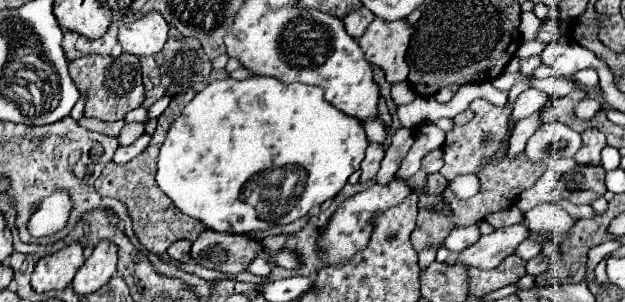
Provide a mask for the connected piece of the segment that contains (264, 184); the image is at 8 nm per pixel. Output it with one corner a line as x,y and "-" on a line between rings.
248,77
242,81
236,79
224,79
224,81
212,81
208,87
204,87
196,97
184,107
182,115
170,125
168,135
160,147
158,155
158,173
156,183
158,187
172,199
172,203
186,215
202,221
212,231
224,231
224,233
248,233
258,229
270,229
274,225
286,225
292,223
304,215
308,215
316,205
320,207
326,199
336,197
336,193
346,185
348,177
358,171
360,161
364,159
364,151
368,147
364,127
358,119
352,119
344,115
340,109
330,105
324,99
324,91
320,87
304,85
304,83
282,83
276,77

